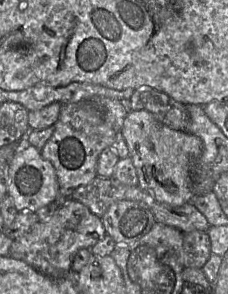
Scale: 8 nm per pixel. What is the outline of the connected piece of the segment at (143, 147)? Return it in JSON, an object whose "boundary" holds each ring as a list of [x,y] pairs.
{"boundary":[[[146,110],[128,111],[121,135],[127,144],[141,189],[159,203],[173,207],[192,202],[195,198],[192,192],[192,166],[203,150],[199,137],[169,128]]]}

